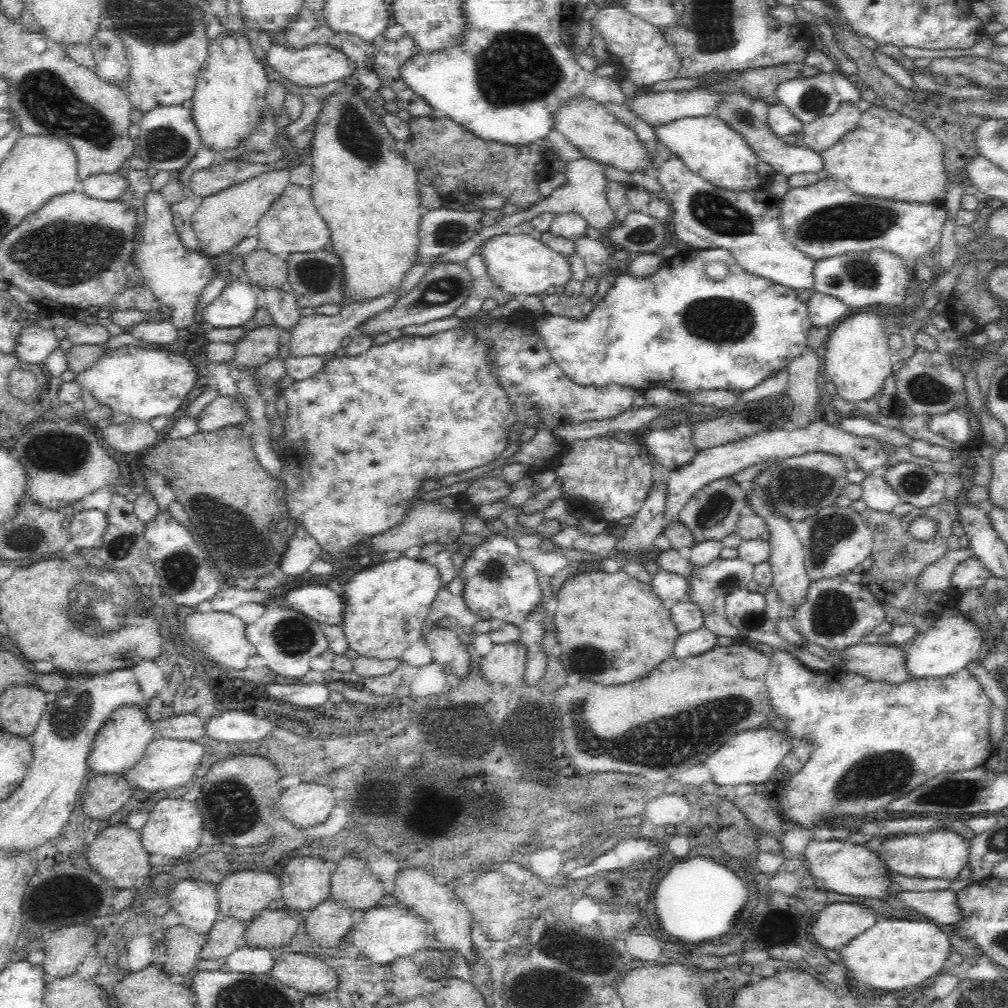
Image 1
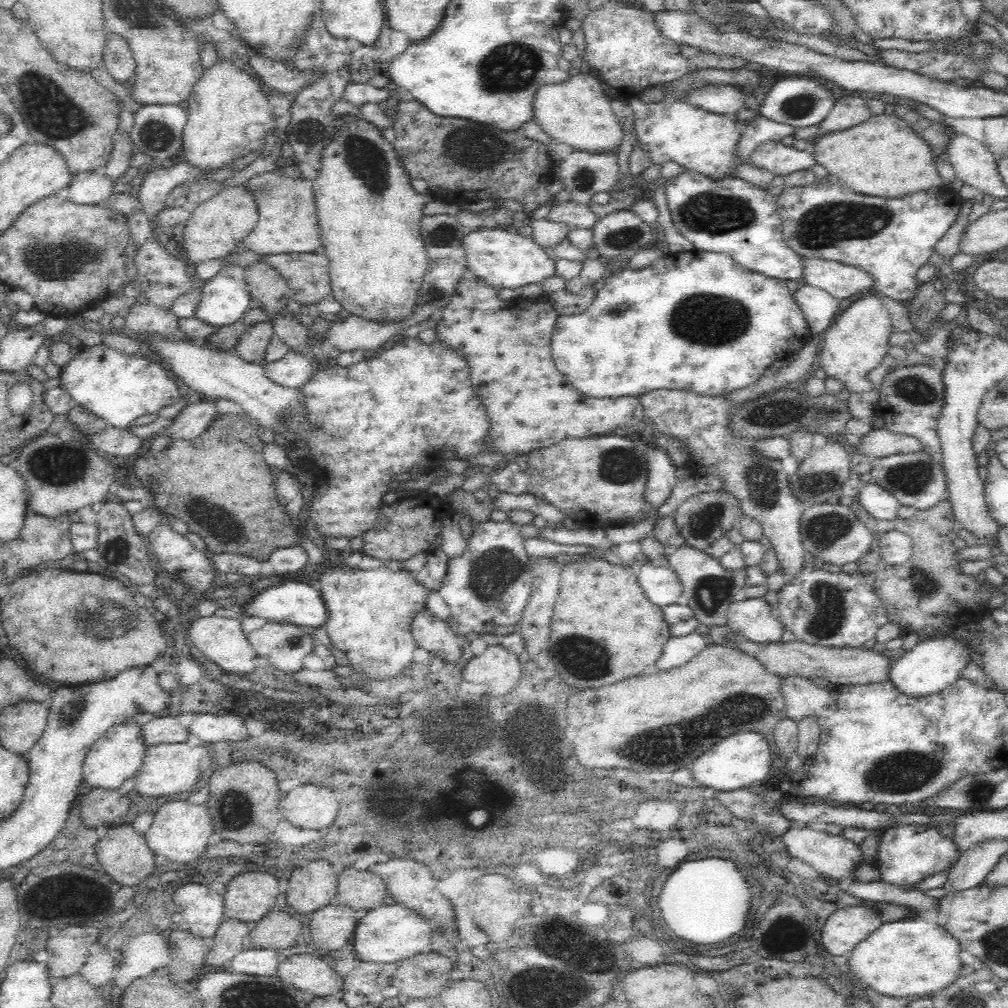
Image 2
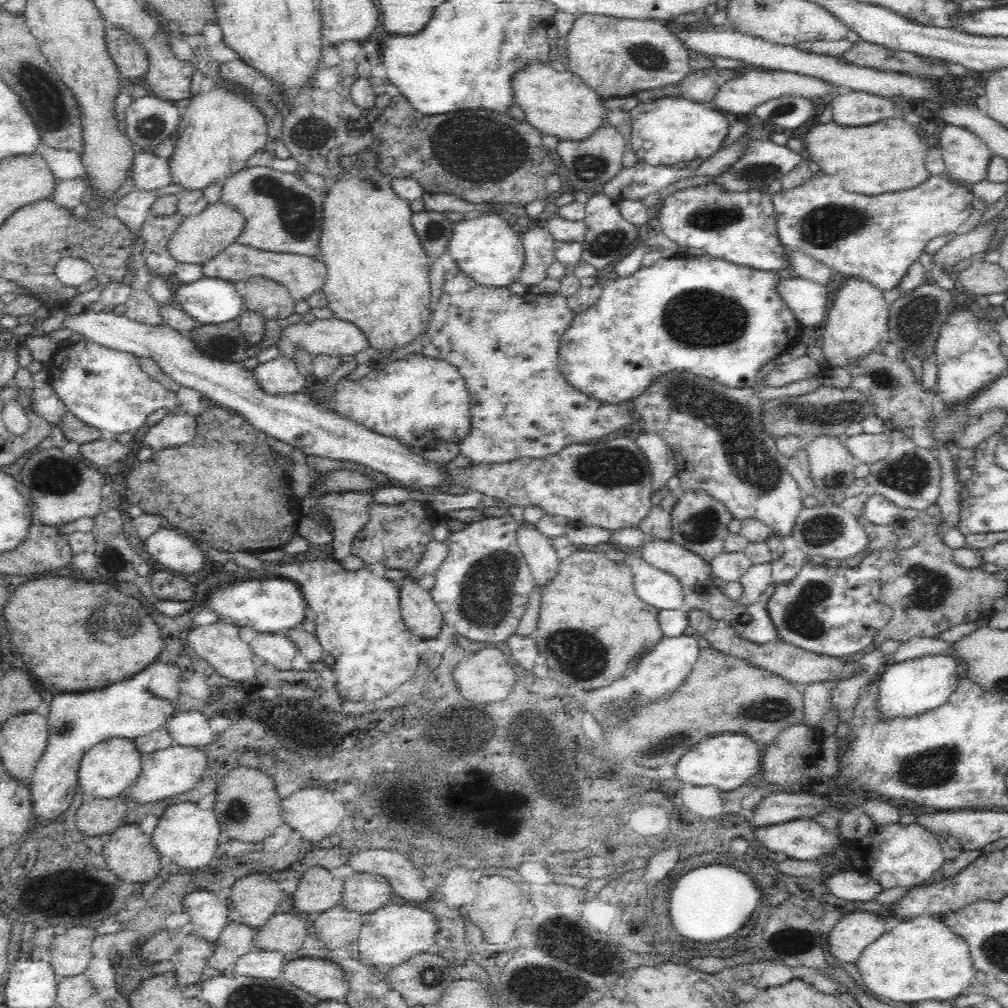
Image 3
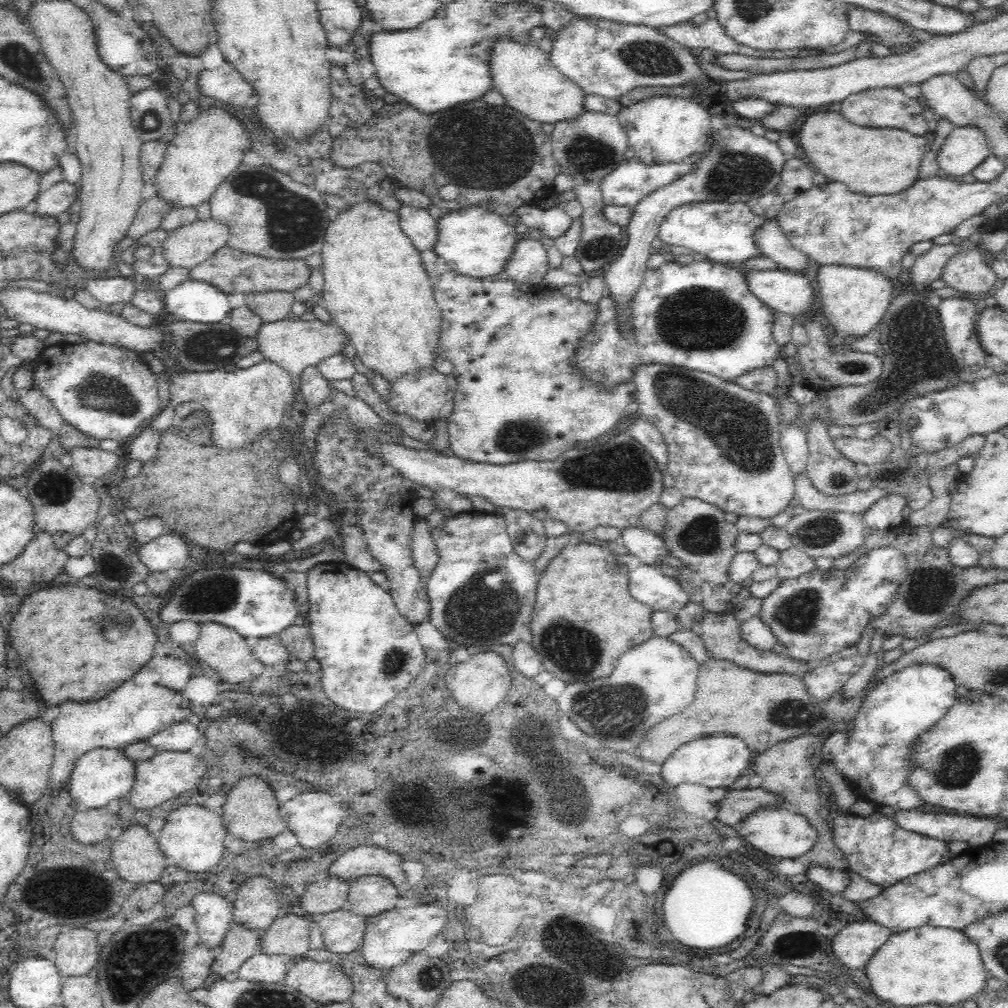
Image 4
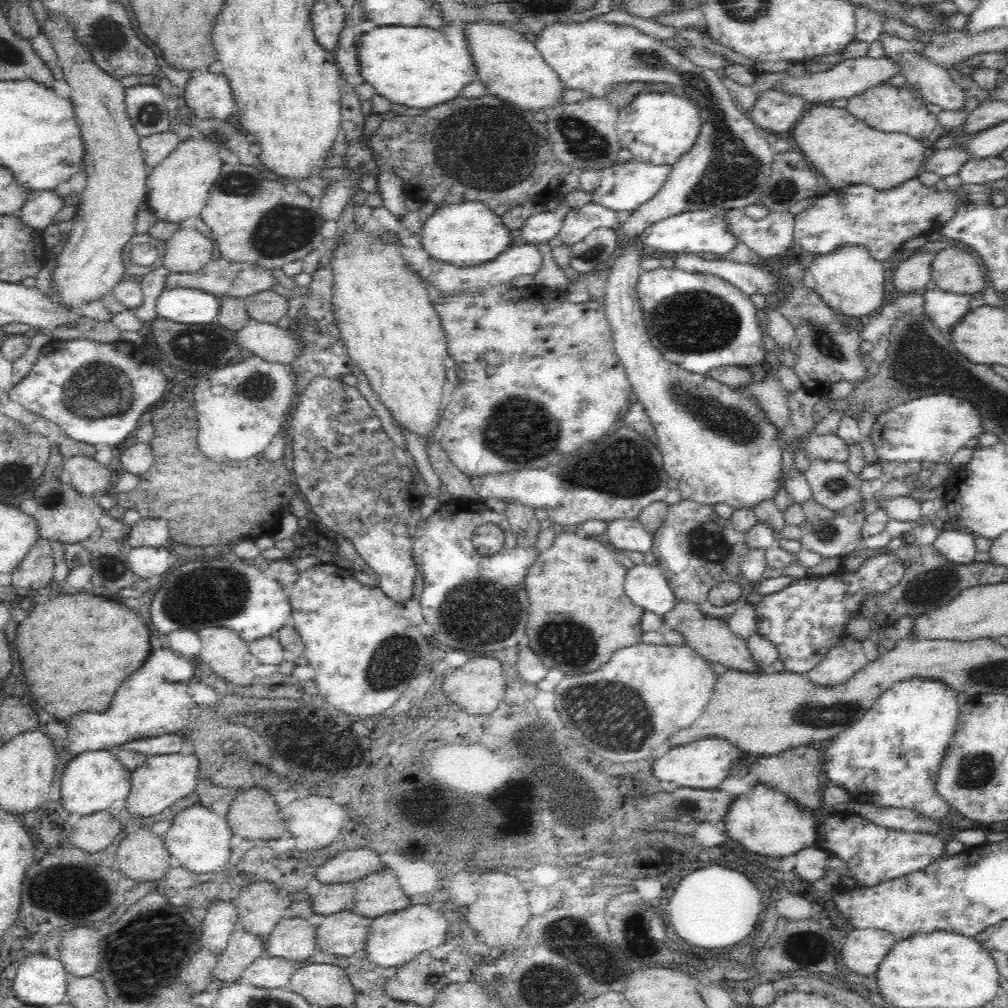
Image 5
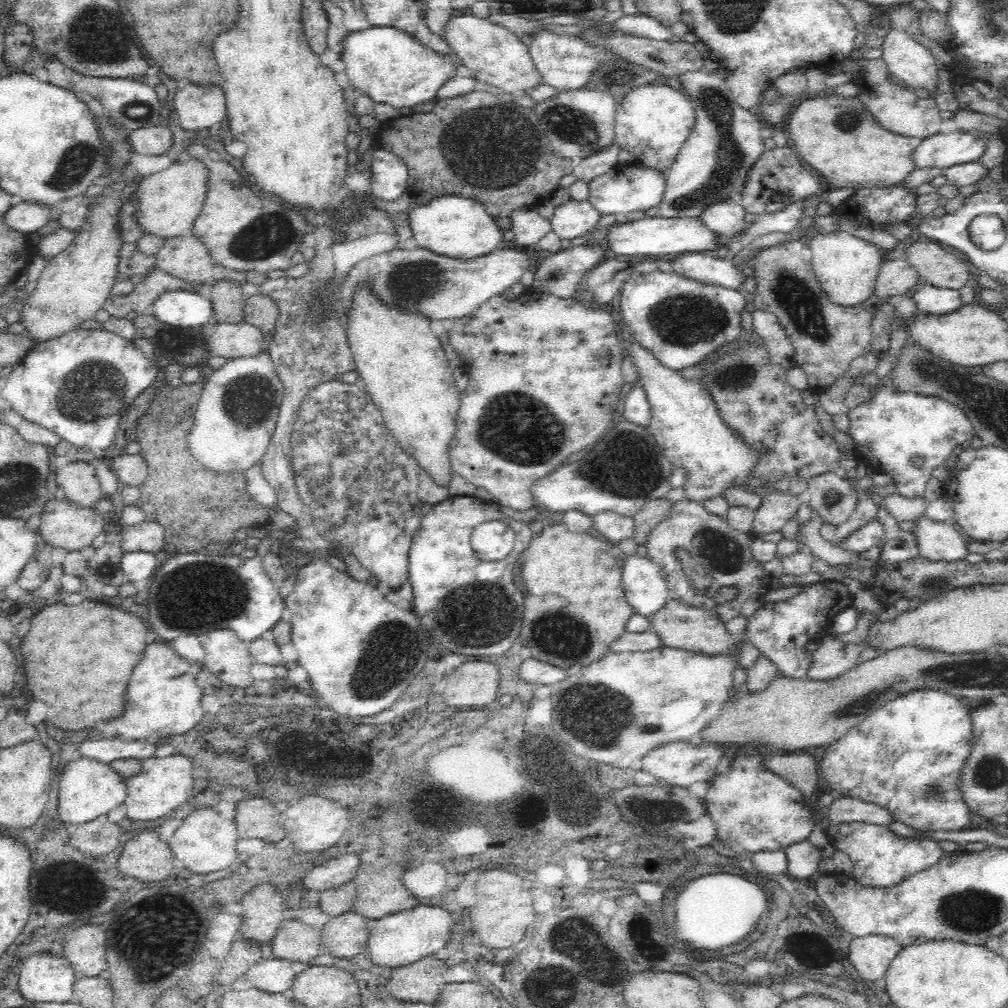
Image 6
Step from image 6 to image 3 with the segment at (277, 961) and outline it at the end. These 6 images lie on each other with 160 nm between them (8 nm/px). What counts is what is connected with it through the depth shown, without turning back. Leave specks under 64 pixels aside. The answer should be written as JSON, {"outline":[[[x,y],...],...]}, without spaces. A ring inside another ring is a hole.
{"outline":[[[252,949],[235,962],[233,972],[252,978],[276,978],[281,974],[286,959],[280,951]]]}

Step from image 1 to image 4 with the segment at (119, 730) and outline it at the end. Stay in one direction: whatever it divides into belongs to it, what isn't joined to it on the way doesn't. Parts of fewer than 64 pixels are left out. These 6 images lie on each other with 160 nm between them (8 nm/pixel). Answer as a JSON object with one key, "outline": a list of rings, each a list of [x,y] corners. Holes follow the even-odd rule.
{"outline":[[[98,747],[88,752],[76,762],[69,782],[68,792],[74,806],[81,803],[86,808],[108,805],[112,800],[125,801],[133,787],[136,764],[124,751],[124,747]]]}

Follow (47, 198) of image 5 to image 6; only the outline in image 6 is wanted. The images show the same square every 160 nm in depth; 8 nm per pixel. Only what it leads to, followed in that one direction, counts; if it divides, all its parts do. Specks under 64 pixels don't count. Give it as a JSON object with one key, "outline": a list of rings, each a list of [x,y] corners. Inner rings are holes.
{"outline":[[[16,200],[2,216],[9,227],[24,233],[36,232],[50,221],[50,205],[34,201]]]}

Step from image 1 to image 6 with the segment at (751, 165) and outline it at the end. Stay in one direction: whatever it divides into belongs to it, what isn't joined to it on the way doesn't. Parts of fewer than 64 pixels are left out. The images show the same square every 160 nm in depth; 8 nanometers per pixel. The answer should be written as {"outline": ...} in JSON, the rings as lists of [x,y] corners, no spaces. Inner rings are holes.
{"outline":[[[640,86],[633,88],[619,103],[615,114],[615,144],[632,152],[638,162],[667,171],[696,124],[694,107],[679,88]]]}

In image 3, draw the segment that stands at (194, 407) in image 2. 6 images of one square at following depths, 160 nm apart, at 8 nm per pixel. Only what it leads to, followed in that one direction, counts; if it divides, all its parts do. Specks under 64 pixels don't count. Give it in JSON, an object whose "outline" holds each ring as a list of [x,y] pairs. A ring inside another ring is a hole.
{"outline":[[[174,411],[148,429],[142,446],[148,445],[157,451],[166,447],[183,445],[194,439],[197,428],[196,415]]]}

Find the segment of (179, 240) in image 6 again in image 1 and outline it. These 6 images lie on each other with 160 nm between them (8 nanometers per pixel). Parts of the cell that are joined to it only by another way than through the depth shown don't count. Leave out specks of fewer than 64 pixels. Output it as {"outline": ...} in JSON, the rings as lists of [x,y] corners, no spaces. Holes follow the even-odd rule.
{"outline":[[[286,168],[264,172],[254,178],[225,188],[216,194],[200,198],[198,210],[192,215],[192,227],[200,245],[196,250],[208,257],[218,257],[244,241],[247,236],[258,235],[259,218],[290,184]]]}

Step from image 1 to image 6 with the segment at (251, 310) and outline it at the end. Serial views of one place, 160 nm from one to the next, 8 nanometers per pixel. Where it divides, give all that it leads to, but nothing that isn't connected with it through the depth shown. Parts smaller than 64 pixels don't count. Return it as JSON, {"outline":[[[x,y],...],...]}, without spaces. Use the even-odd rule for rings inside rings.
{"outline":[[[187,290],[162,293],[154,301],[152,310],[160,322],[184,327],[204,326],[214,313],[211,300]]]}

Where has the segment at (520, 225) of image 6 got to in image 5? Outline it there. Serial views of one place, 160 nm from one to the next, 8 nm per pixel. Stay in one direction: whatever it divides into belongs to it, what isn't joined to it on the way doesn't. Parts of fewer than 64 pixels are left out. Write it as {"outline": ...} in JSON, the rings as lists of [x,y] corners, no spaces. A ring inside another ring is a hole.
{"outline":[[[562,204],[558,210],[542,211],[531,215],[520,228],[521,238],[526,243],[537,245],[546,243],[560,232],[569,209],[567,204]]]}

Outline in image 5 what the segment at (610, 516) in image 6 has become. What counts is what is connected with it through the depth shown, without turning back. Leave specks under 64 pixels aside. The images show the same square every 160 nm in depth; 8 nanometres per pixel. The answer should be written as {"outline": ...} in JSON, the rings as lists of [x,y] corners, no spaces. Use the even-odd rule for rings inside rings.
{"outline":[[[616,518],[608,522],[607,534],[611,548],[632,550],[632,552],[650,552],[653,534],[644,529],[638,519],[621,520]]]}

